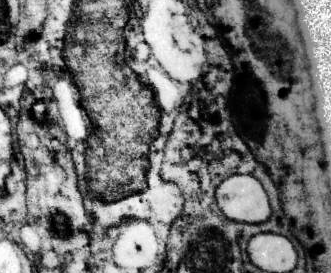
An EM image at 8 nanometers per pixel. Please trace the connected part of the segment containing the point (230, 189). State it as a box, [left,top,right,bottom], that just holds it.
[216,174,270,224]

